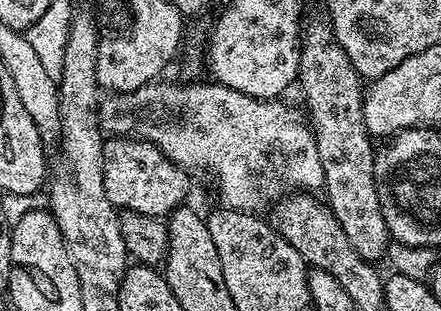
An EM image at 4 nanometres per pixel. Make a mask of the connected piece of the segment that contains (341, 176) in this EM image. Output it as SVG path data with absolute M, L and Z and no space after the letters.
M309 19L302 28L302 43L300 45L300 75L298 89L304 95L304 104L308 107L307 123L312 130L312 136L318 146L318 158L322 158L322 174L324 175L323 195L331 208L334 218L342 226L350 245L363 260L380 262L385 259L385 252L390 243L386 218L382 218L382 210L378 202L376 189L376 152L372 144L373 137L369 136L364 121L364 89L362 77L354 70L350 58L346 58L346 50L338 46L332 33L332 25L327 19Z

